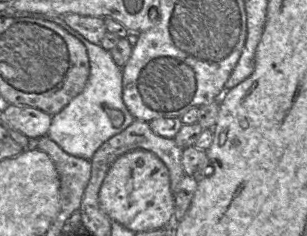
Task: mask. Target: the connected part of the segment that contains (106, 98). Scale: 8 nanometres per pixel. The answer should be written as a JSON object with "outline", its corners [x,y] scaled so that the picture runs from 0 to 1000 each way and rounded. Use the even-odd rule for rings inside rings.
{"outline":[[[202,68],[163,72],[140,85],[166,89],[270,182],[283,208],[293,314],[270,381],[238,415],[192,479],[169,492],[169,517],[153,576],[225,657],[296,678],[309,640],[352,589],[404,555],[440,500],[414,462],[397,411],[397,288],[368,254],[358,216],[322,186],[303,186],[257,136],[205,89]],[[345,458],[371,458],[401,479],[401,521],[375,538],[365,530]]]}

